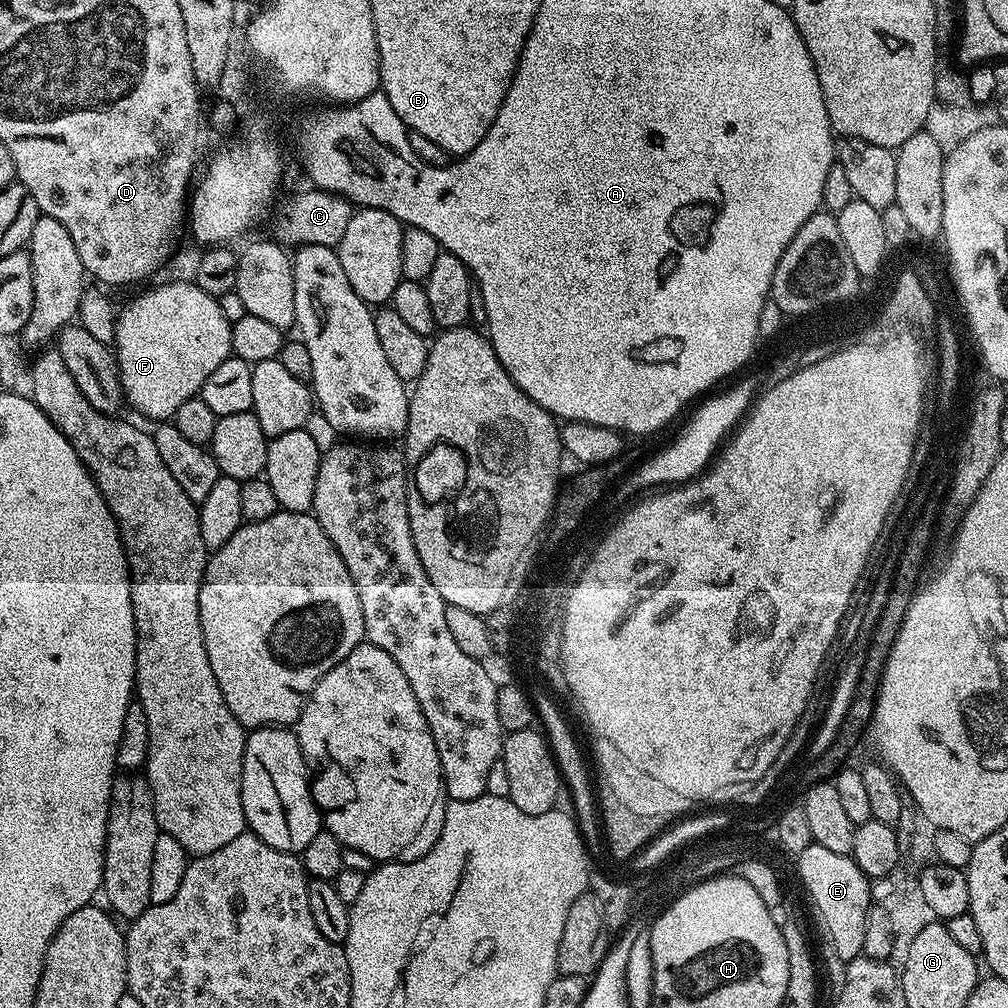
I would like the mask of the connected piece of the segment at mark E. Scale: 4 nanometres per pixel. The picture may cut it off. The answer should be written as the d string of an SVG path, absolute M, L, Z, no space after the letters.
M811 844L795 857L800 880L812 899L818 915L824 919L824 928L832 939L832 948L840 962L861 955L869 909L873 906L872 884L851 856L833 854L826 846Z

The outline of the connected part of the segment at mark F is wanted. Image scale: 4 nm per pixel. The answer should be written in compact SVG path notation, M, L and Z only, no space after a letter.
M176 280L173 284L160 284L157 288L152 288L149 292L144 292L141 296L136 296L129 302L128 308L119 309L116 319L116 339L114 341L114 351L116 354L116 365L120 368L120 384L124 387L124 398L127 407L133 408L136 412L141 412L144 416L149 416L152 422L168 422L175 417L178 406L182 406L182 402L189 400L191 396L199 393L200 387L206 382L206 378L210 378L210 374L214 374L214 370L218 370L218 366L222 366L222 362L226 362L232 355L232 324L226 318L226 314L222 314L220 302L217 297L206 294L206 290L202 290L194 282L188 284L184 280Z

